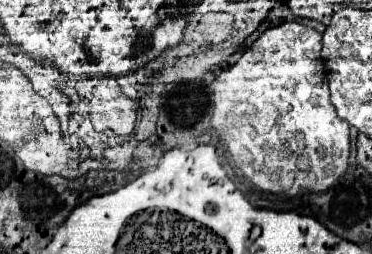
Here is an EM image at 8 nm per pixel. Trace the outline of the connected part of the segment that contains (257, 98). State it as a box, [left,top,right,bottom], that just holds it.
[211,23,349,197]

